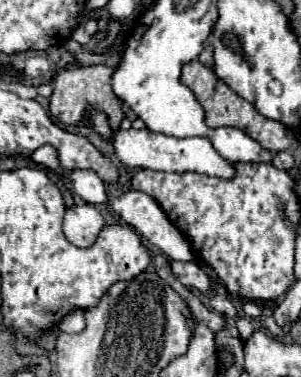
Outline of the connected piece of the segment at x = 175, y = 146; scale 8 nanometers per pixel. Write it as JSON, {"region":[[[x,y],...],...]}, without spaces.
{"region":[[[89,111],[89,123],[91,127],[105,139],[111,139],[115,153],[119,161],[127,167],[135,169],[153,169],[153,171],[169,171],[169,173],[201,173],[209,177],[219,177],[219,179],[233,179],[235,177],[235,165],[227,159],[223,159],[211,145],[209,139],[203,137],[187,137],[187,139],[175,139],[167,137],[161,133],[153,133],[149,129],[119,129],[117,133],[111,131],[107,117],[97,111]]]}

